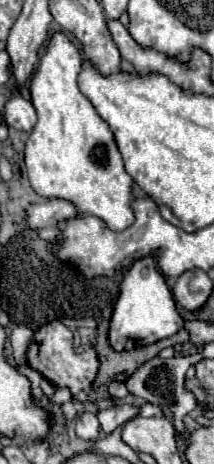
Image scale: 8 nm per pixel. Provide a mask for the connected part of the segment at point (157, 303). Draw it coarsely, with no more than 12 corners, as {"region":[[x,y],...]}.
{"region":[[154,258],[118,286],[108,342],[146,346],[184,326]]}

